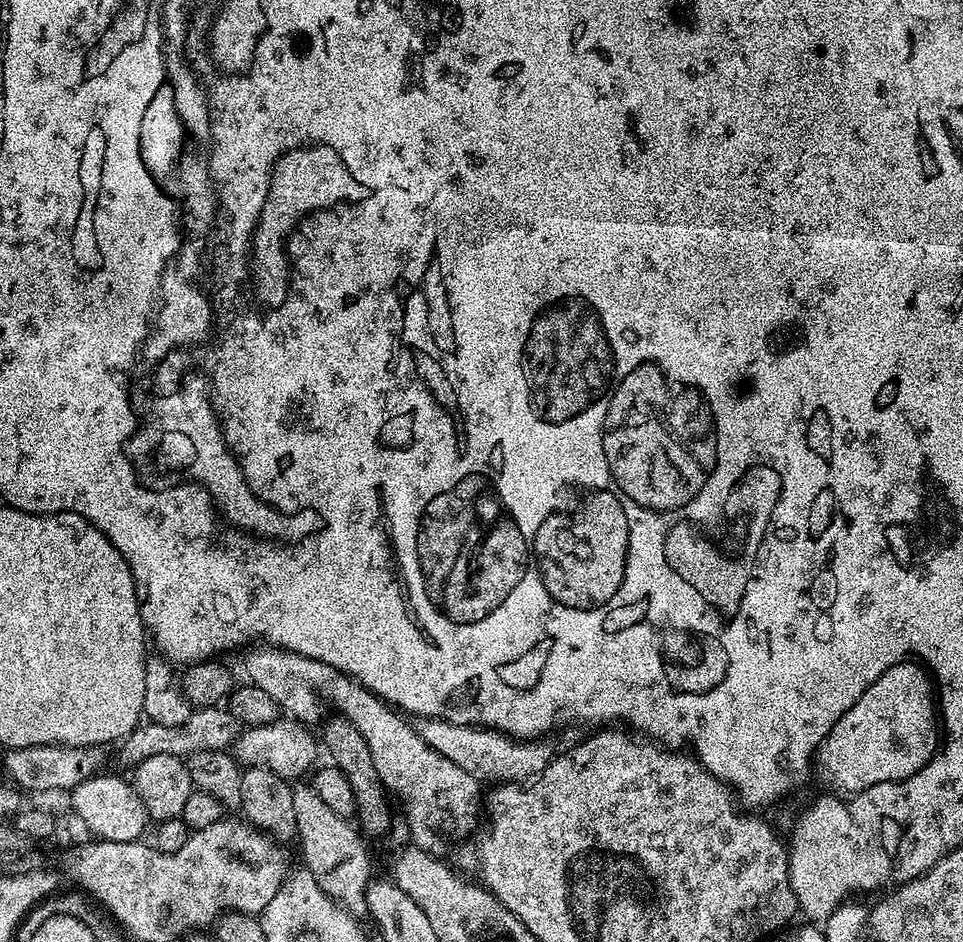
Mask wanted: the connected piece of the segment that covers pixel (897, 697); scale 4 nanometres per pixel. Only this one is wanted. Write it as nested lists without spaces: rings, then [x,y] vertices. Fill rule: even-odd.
[[[905,662],[887,668],[876,681],[834,722],[830,734],[820,744],[814,757],[820,776],[833,784],[840,794],[855,794],[875,784],[891,784],[893,780],[910,778],[932,760],[938,750],[938,704],[929,673],[919,663]]]

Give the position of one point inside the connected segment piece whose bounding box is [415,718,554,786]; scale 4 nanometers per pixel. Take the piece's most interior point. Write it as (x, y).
(488, 755)

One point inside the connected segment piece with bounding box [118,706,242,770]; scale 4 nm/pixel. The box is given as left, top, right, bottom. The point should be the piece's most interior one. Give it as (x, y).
(216, 728)

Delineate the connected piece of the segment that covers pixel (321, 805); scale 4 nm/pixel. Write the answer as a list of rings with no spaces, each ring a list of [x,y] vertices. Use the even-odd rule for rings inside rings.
[[[297,781],[292,787],[292,793],[294,794],[296,840],[300,842],[305,869],[314,876],[319,888],[329,897],[338,901],[353,916],[365,917],[368,914],[365,890],[371,883],[372,874],[370,874],[370,858],[362,840],[363,835],[354,824],[353,826],[350,824],[352,822],[347,817],[342,817],[331,810],[330,806],[327,806],[326,802],[319,797],[318,792],[312,788],[311,783]]]

